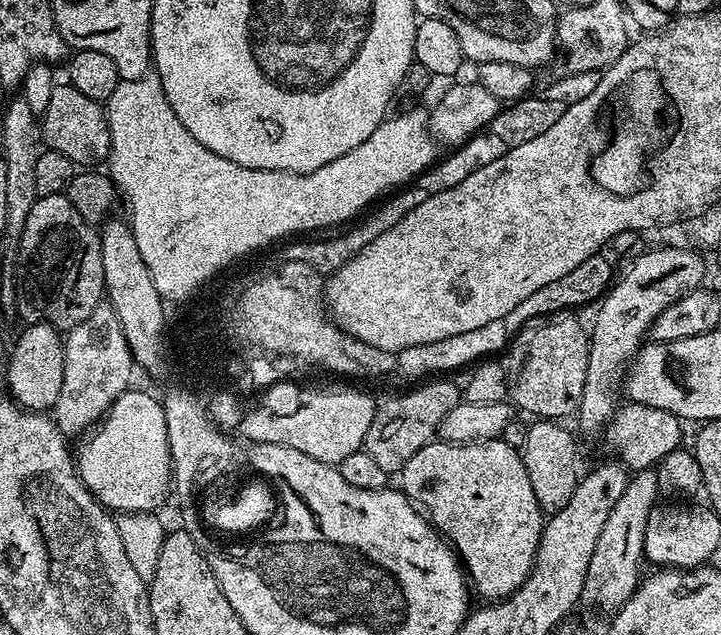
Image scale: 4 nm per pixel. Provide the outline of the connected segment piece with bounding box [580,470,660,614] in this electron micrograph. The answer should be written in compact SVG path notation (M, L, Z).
M636 470L629 475L626 490L622 492L622 498L618 498L617 505L610 512L610 518L606 518L606 526L602 526L602 535L594 545L594 555L590 557L590 570L586 570L586 582L580 595L583 607L597 608L600 612L615 614L634 595L636 586L642 579L640 564L645 563L646 522L650 518L650 510L656 507L659 496L660 490L655 471Z

